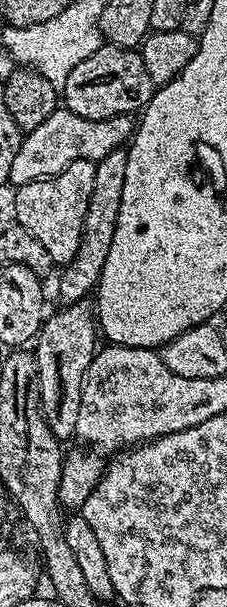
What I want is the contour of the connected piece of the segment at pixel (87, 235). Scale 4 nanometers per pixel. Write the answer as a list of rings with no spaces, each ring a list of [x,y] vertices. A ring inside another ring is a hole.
[[[126,150],[108,152],[96,164],[96,176],[92,179],[92,196],[88,200],[88,216],[84,216],[84,228],[80,236],[80,244],[76,248],[76,256],[61,267],[57,275],[58,287],[54,294],[59,303],[69,304],[81,302],[86,293],[97,287],[100,276],[104,272],[104,260],[108,260],[108,248],[112,248],[112,235],[116,233],[116,216],[120,216],[120,196],[124,196],[124,171],[128,168]]]

